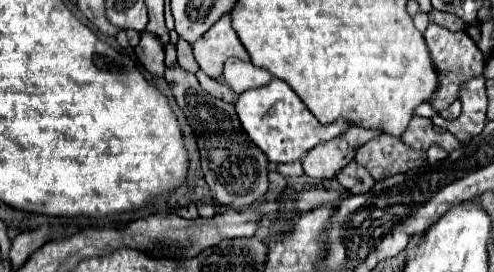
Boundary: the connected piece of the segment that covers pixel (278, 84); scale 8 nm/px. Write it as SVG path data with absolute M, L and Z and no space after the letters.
M273 78L263 88L243 92L237 98L235 108L253 144L259 146L265 152L265 156L277 164L301 160L305 152L309 152L317 144L323 144L323 140L333 140L335 136L341 136L341 132L345 132L345 128L351 126L349 120L335 120L333 124L327 124L327 126L319 124L317 118L299 100L299 96L279 78Z

